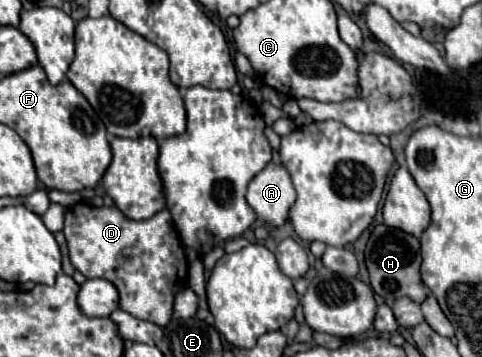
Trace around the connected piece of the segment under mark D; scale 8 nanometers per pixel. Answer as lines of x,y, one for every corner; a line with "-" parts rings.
78,202
66,208
64,236
72,266
86,278
104,278
112,282
120,294
122,310
158,326
170,322
174,298
188,286
188,260
166,208
150,220
134,222
116,206
94,208

